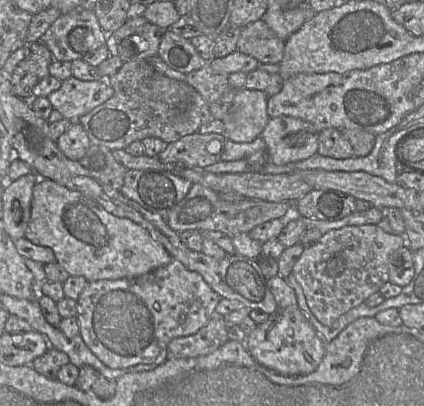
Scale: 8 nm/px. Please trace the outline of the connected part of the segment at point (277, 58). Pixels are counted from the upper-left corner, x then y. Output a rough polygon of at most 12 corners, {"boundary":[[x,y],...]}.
{"boundary":[[263,19],[241,28],[237,50],[279,64],[285,42]]}

